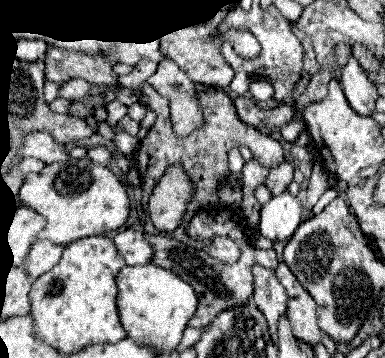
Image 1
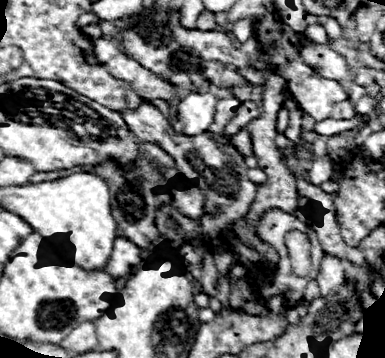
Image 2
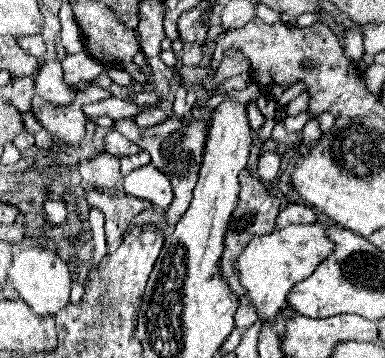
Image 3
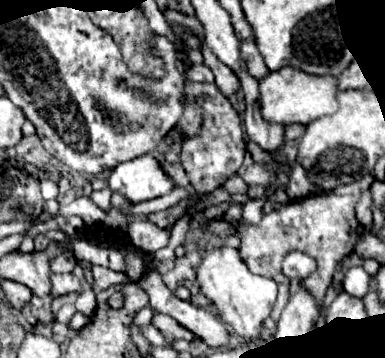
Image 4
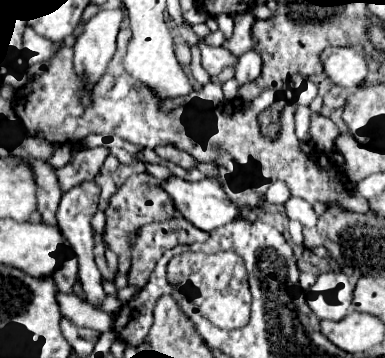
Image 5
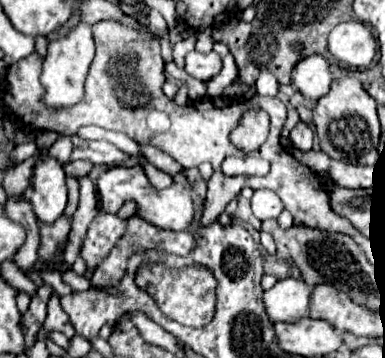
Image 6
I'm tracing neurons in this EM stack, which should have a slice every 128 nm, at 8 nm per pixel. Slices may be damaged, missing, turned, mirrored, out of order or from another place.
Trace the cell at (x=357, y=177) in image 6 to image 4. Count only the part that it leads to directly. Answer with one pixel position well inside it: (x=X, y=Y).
(x=33, y=270)

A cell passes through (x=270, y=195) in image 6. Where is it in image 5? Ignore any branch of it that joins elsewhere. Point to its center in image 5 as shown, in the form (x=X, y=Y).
(x=299, y=210)

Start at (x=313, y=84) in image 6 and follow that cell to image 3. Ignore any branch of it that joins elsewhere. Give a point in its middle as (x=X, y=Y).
(x=9, y=10)

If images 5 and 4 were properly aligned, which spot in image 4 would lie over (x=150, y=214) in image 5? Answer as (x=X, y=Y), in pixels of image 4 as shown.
(x=200, y=152)

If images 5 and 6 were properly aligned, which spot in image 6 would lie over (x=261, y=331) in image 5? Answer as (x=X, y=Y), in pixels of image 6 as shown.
(x=224, y=332)

